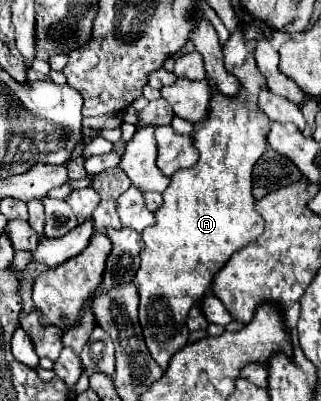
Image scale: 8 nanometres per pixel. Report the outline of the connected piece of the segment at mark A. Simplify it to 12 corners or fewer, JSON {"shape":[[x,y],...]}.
{"shape":[[254,41],[224,43],[242,91],[212,95],[200,151],[142,233],[140,327],[162,369],[190,307],[256,241],[252,167],[270,119]]}

